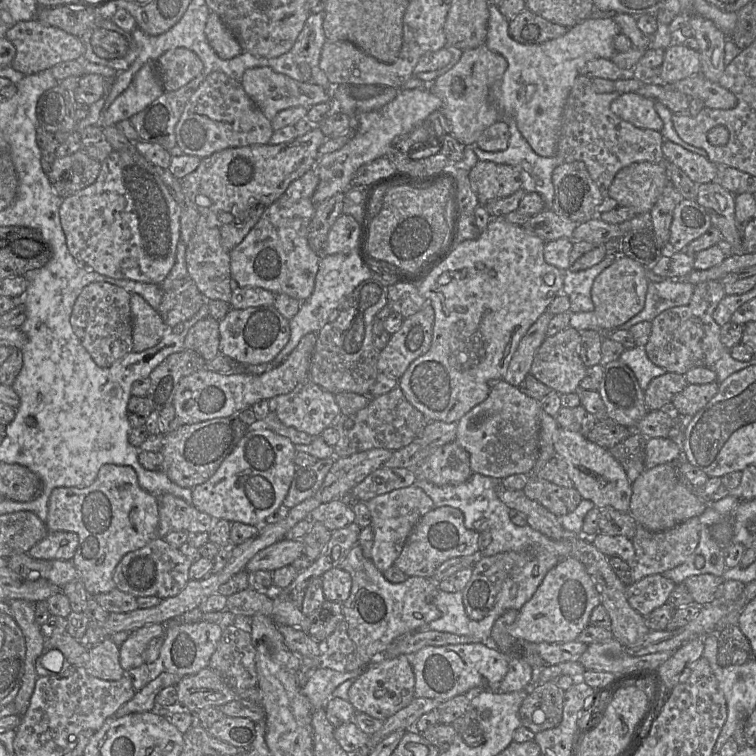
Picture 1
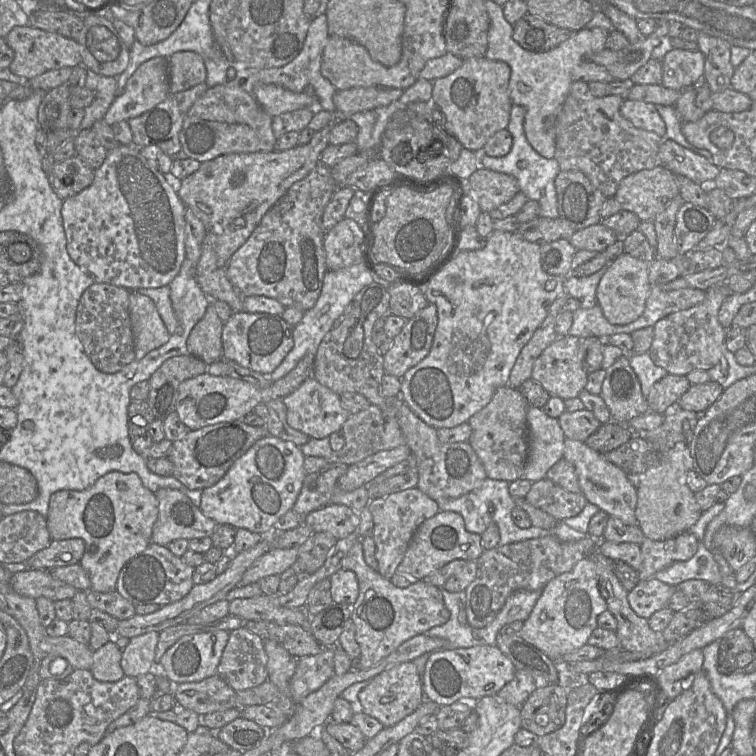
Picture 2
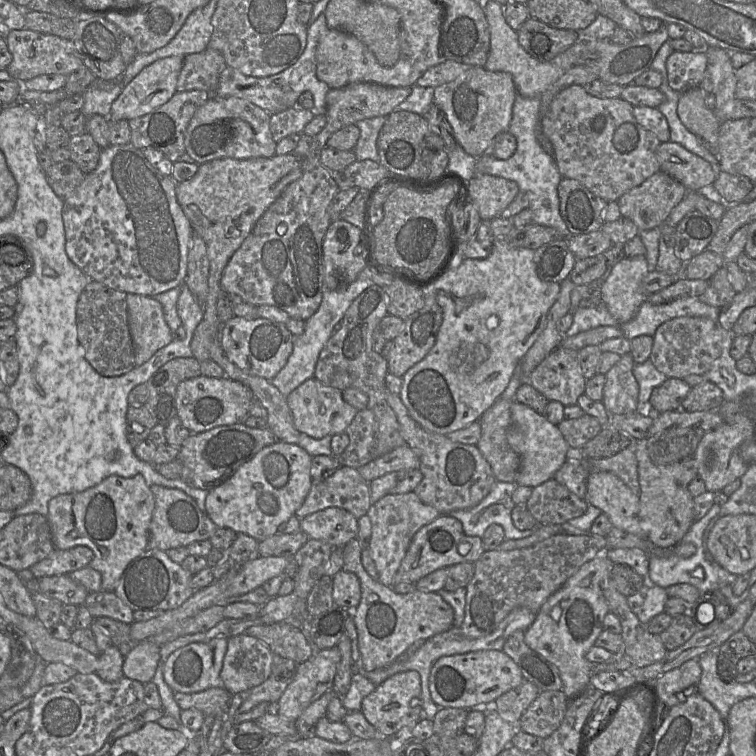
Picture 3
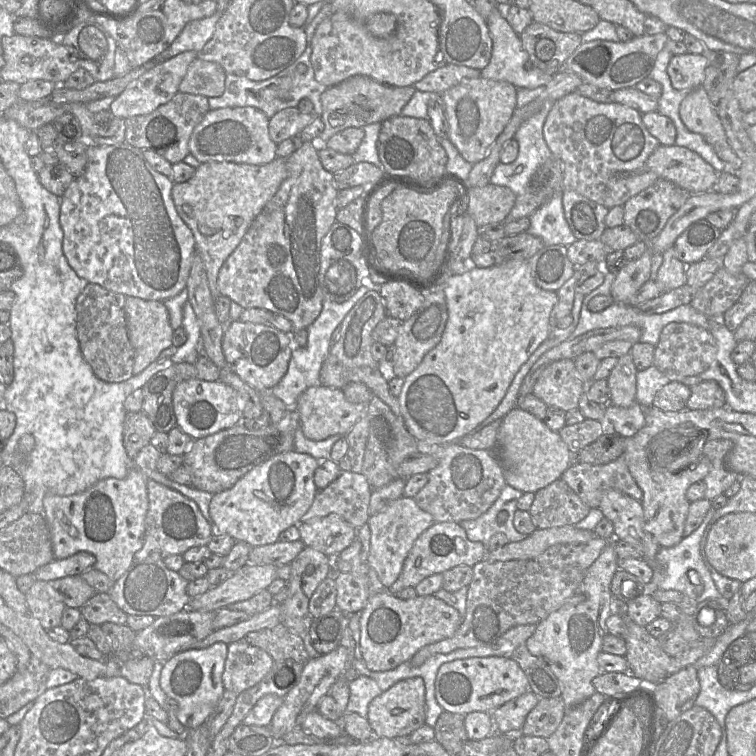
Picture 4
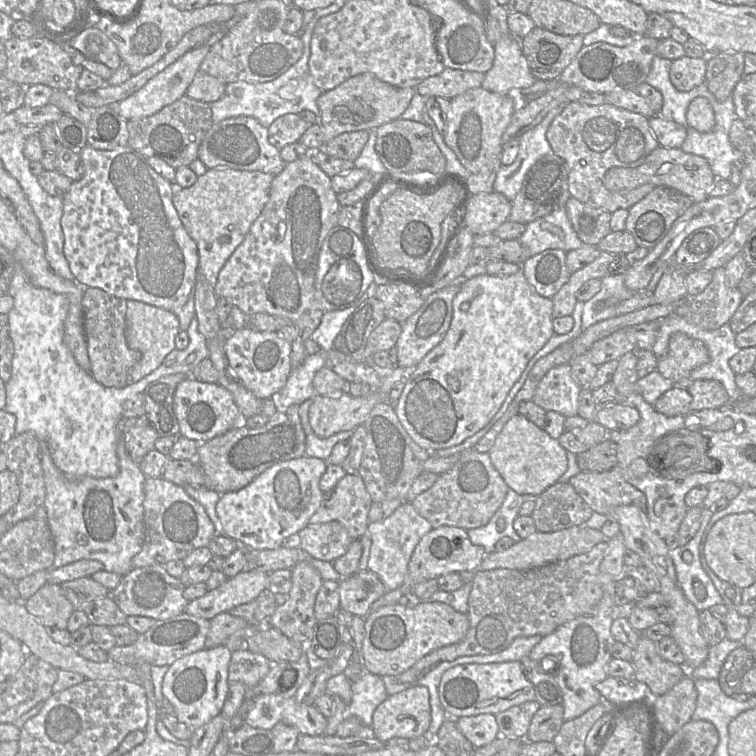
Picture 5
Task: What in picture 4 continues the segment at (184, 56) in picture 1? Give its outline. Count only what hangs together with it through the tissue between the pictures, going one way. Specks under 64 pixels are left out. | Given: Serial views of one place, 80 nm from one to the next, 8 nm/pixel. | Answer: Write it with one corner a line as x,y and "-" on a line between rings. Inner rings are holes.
197,57
189,65
179,91
206,98
219,97
225,89
225,77
226,72
219,64

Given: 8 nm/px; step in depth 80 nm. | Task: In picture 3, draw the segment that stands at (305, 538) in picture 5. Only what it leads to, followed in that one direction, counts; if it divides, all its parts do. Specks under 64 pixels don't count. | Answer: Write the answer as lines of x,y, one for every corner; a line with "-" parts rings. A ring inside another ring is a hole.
326,508
301,519
301,531
310,539
330,544
333,548
343,548
357,538
358,519
342,508

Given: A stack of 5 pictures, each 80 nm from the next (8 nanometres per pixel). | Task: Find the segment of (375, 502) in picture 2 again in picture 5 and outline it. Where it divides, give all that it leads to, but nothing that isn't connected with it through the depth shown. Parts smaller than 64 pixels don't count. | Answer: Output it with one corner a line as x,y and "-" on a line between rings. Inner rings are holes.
410,501
402,502
385,520
369,523
368,532
371,537
371,548
368,569
377,574
387,591
403,585
415,547
421,538
432,529
430,522
417,513

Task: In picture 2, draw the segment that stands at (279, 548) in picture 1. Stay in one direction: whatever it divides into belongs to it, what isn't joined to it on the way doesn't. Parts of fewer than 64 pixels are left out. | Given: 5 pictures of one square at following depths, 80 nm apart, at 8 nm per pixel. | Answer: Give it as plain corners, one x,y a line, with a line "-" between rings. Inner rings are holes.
272,548
257,560
243,574
238,586
257,583
263,577
281,575
298,559
298,548

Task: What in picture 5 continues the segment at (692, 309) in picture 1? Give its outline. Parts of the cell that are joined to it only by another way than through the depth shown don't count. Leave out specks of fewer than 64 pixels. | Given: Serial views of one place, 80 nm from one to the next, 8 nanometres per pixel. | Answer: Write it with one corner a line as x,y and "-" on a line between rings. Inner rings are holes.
676,332
669,339
668,352
657,362
657,371
673,385
682,378
689,378
691,372
710,360
705,344

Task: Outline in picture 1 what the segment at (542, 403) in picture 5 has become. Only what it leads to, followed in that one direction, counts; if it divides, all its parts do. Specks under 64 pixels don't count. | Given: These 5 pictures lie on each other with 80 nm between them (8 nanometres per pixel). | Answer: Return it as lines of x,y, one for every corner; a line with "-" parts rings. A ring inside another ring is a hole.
571,326
553,336
547,336
535,353
530,373
558,394
578,393
587,370
580,358
579,343
580,332

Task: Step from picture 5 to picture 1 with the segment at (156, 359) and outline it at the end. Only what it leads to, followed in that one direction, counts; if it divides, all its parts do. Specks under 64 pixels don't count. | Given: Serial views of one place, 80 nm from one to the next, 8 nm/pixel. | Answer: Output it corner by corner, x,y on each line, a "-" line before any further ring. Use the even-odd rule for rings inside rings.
131,294
130,307
133,327
133,351
142,352
156,346
168,326
159,313
144,298

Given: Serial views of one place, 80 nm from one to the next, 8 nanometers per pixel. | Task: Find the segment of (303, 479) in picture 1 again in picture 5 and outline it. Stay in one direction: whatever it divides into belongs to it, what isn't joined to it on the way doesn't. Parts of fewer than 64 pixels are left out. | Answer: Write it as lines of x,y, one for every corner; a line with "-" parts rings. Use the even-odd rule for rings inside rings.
346,474
336,486
324,494
321,505
311,516
310,524
323,524
331,521
338,521
348,531
353,540
360,539
368,532
368,514
373,501
363,479
359,474

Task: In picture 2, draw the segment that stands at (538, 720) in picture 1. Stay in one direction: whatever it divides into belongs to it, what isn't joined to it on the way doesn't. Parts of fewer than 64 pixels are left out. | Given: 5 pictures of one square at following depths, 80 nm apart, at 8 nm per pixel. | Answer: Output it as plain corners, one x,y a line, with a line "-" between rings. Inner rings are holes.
559,684
537,688
520,707
522,728
539,737
559,730
566,721
567,694

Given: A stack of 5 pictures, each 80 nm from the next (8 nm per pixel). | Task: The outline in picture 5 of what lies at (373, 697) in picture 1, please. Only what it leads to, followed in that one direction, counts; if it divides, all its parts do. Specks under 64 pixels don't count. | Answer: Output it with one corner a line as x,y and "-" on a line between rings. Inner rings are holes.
411,686
389,695
373,713
374,736
386,743
392,738
413,739
423,736
431,724
429,690

